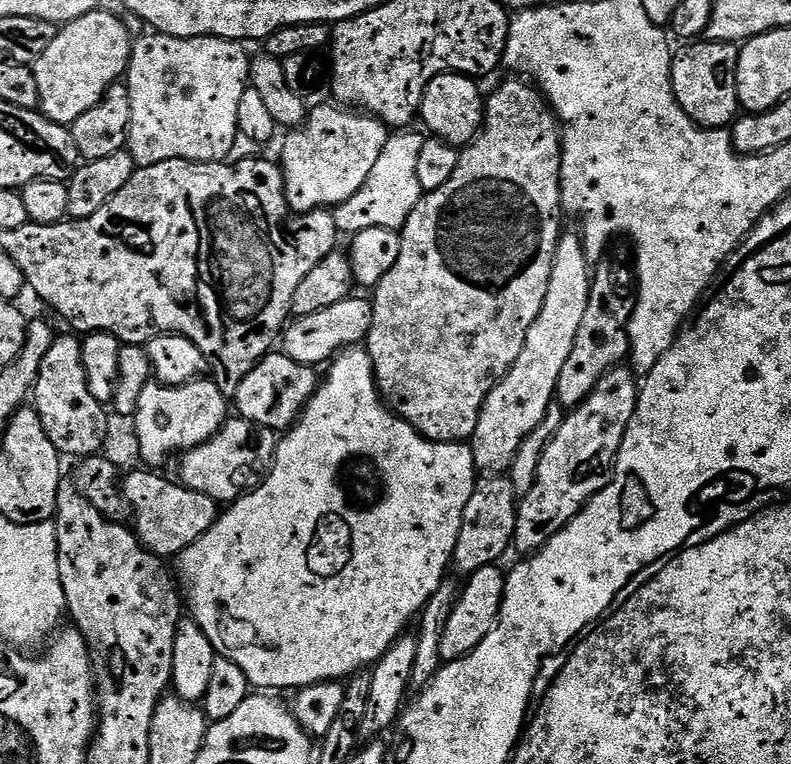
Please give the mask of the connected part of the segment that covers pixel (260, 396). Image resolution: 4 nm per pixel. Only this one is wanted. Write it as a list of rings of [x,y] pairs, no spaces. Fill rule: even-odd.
[[[276,350],[259,360],[242,380],[242,386],[236,391],[234,408],[243,419],[260,424],[277,434],[283,434],[296,423],[305,406],[312,401],[318,387],[317,369],[307,364],[294,362],[294,358],[285,356]]]

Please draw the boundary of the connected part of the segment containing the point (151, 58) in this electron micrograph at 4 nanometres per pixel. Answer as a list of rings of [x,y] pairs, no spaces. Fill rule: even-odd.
[[[148,34],[135,41],[132,63],[126,73],[130,94],[130,130],[127,151],[139,167],[154,166],[167,160],[199,160],[202,164],[224,162],[238,141],[238,106],[242,94],[250,87],[250,52],[239,40],[217,36],[178,38],[163,34]]]

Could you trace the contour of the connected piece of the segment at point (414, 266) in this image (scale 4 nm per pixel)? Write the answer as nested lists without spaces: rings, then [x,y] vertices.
[[[508,78],[501,88],[487,97],[484,105],[484,126],[475,141],[460,152],[458,166],[454,166],[454,178],[446,182],[438,190],[421,195],[418,206],[410,214],[400,232],[400,253],[398,262],[390,266],[386,278],[378,282],[374,289],[372,301],[372,325],[366,341],[366,351],[372,359],[372,369],[376,375],[376,387],[380,389],[385,404],[401,416],[414,431],[428,440],[438,444],[454,444],[471,441],[474,430],[478,426],[478,418],[486,398],[496,389],[496,385],[514,366],[518,354],[522,354],[526,334],[530,326],[538,318],[542,310],[542,302],[546,302],[546,294],[550,286],[550,274],[556,261],[556,248],[560,244],[562,229],[560,216],[560,154],[562,151],[562,125],[556,119],[556,113],[544,93],[535,83],[524,78]]]

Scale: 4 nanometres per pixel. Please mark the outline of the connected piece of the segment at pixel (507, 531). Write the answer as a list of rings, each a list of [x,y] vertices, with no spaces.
[[[488,474],[477,479],[474,494],[470,494],[470,502],[466,502],[466,510],[462,514],[462,530],[458,534],[456,549],[452,555],[452,564],[461,572],[464,578],[473,576],[478,570],[500,562],[508,552],[508,547],[513,547],[516,538],[516,510],[518,495],[511,479],[504,474]]]

